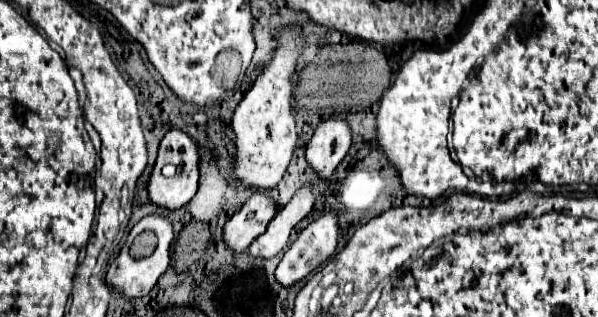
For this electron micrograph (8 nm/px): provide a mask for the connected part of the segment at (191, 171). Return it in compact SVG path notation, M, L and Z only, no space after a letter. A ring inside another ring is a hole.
M170 129L162 143L160 143L160 151L158 151L158 159L156 159L156 165L154 165L154 171L152 171L152 177L150 177L150 183L148 183L148 193L150 193L150 199L166 209L180 209L184 203L188 203L194 193L196 193L196 187L198 187L198 177L200 177L200 153L198 153L198 143L184 131L180 129ZM166 163L172 163L176 165L176 175L174 177L166 177L162 175L162 167Z

